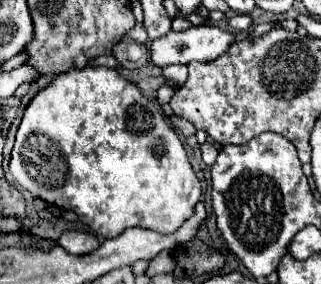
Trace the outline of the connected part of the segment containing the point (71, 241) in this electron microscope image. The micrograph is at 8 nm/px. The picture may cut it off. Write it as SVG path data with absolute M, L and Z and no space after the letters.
M66 231L58 243L72 255L84 255L94 251L94 235L88 231Z

